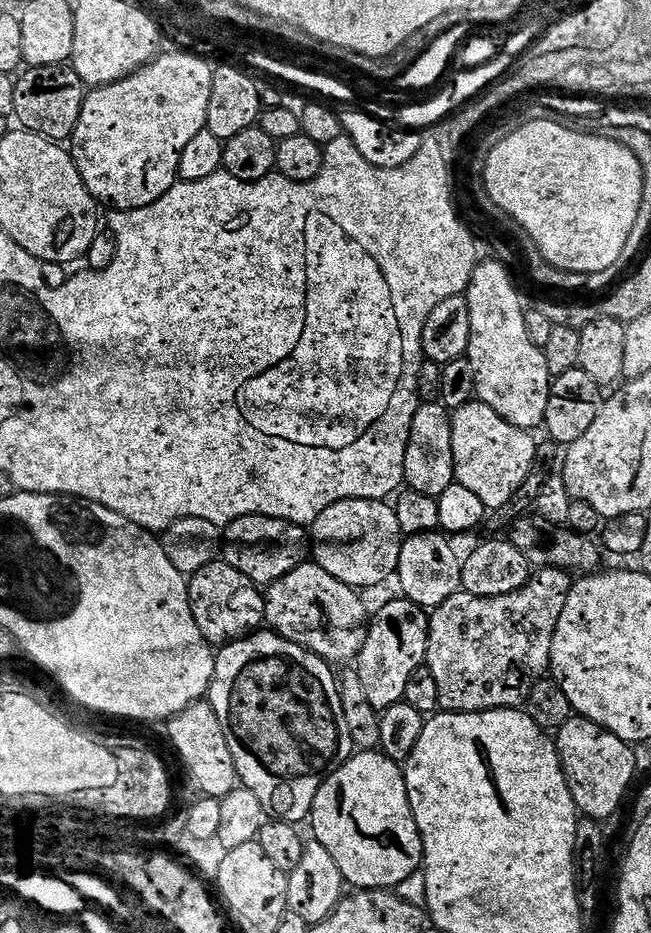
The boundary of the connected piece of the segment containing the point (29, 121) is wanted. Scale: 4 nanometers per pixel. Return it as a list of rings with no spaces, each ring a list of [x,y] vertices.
[[[68,66],[42,68],[37,71],[36,82],[30,90],[30,80],[21,75],[15,86],[15,119],[21,127],[57,142],[69,141],[84,109],[86,85],[78,78],[76,71]]]

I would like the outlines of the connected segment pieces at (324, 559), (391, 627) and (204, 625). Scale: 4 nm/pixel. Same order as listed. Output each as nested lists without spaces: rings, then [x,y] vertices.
[[[357,498],[354,500],[336,500],[326,510],[316,515],[316,521],[310,526],[310,552],[315,563],[334,574],[338,582],[346,582],[354,589],[376,588],[388,579],[396,576],[396,567],[400,561],[402,533],[399,528],[397,509],[390,503],[383,504],[380,498]]]
[[[399,599],[382,605],[380,613],[371,617],[368,636],[358,657],[358,679],[364,685],[366,700],[377,710],[391,708],[403,701],[410,674],[422,667],[428,655],[429,613],[412,600]]]
[[[213,562],[191,573],[188,580],[188,601],[202,630],[204,639],[213,646],[223,646],[233,640],[251,636],[265,623],[264,596],[253,580],[246,578],[227,562]]]

